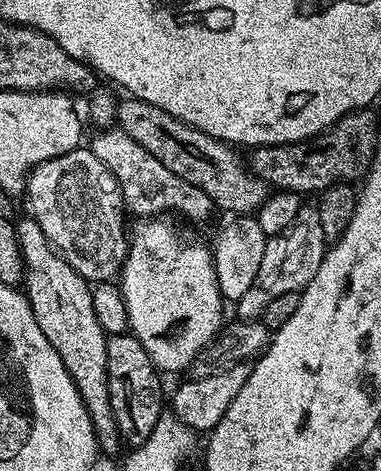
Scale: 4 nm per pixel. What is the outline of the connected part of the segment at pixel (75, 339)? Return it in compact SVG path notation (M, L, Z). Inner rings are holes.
M33 218L18 220L16 227L18 245L22 251L24 265L24 295L30 301L36 326L44 333L44 338L52 342L52 350L60 354L64 370L76 382L76 390L84 402L103 453L114 452L120 445L118 424L114 421L110 395L106 379L108 354L106 353L106 332L96 322L96 310L92 310L92 288L79 272L64 257L55 252L54 247L44 238L44 230Z

